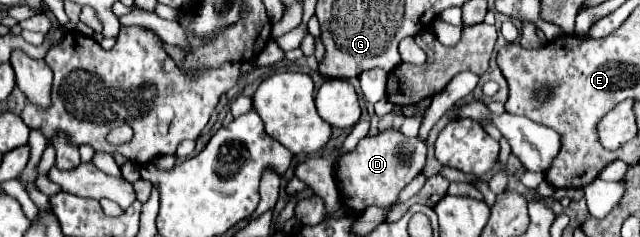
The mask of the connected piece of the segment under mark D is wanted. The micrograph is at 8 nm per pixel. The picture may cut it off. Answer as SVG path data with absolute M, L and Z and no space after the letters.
M382 131L374 137L364 137L358 147L344 155L336 171L336 185L340 189L344 205L360 215L366 207L378 205L388 207L396 203L400 191L424 169L426 163L426 143L418 137L404 137L398 131Z

